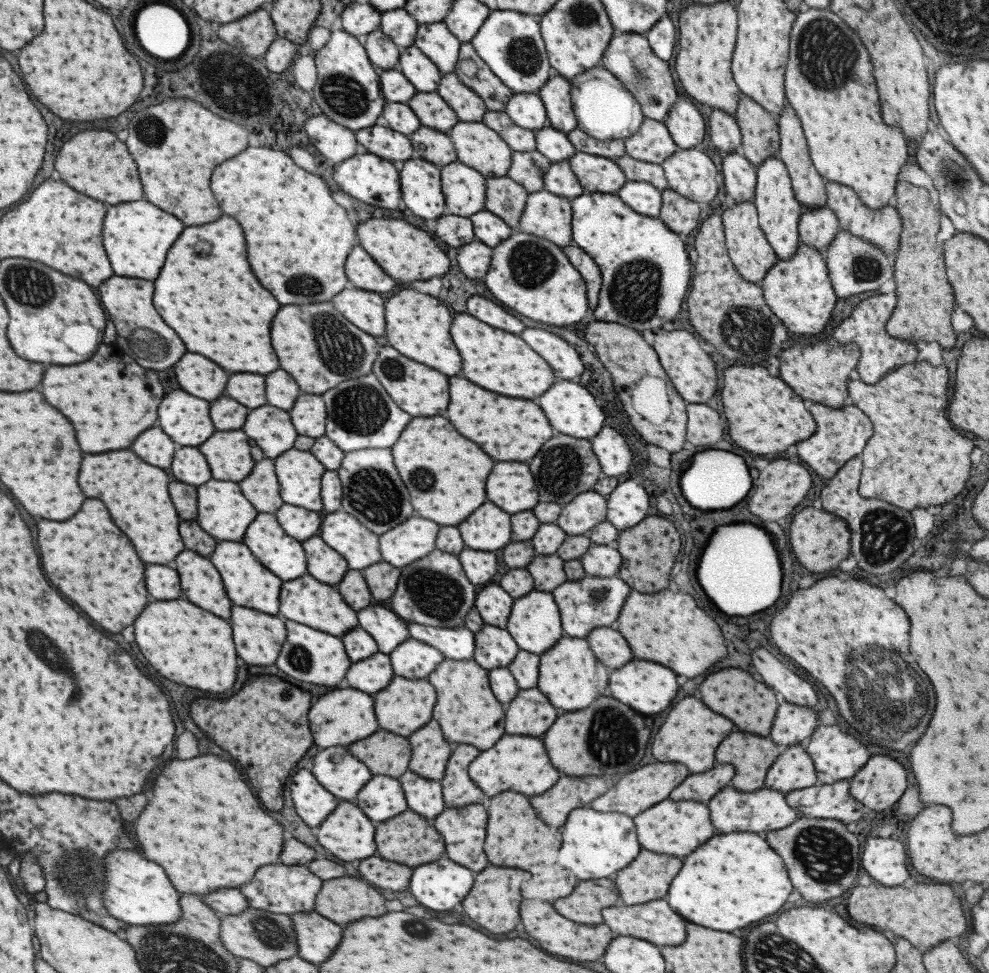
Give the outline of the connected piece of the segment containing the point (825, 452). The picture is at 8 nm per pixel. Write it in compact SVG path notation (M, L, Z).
M807 400L803 404L807 406L807 412L811 412L814 423L817 424L817 430L815 430L815 434L811 434L811 438L799 442L795 446L797 448L795 452L813 472L829 479L837 473L841 465L863 450L863 444L871 438L871 432L873 432L871 424L869 424L867 416L848 401L838 409L807 402Z

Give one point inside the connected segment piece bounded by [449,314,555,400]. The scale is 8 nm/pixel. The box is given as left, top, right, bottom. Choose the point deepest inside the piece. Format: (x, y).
(499, 362)

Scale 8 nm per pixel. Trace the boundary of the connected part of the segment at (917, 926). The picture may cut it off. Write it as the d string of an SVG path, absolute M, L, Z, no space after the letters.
M872 881L869 886L851 888L851 893L845 901L845 910L858 923L873 928L873 930L879 930L888 936L895 934L899 938L905 938L920 953L929 950L932 946L937 946L947 938L961 936L967 928L967 922L965 922L963 912L961 912L961 902L953 894L953 890L949 886L943 886L943 884L913 884L909 888L905 888L905 886L885 888L885 886L880 886L877 882Z

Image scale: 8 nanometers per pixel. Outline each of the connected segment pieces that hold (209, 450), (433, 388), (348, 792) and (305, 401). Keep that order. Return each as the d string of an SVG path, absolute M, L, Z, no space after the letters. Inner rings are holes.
M241 430L215 432L199 446L199 450L211 468L211 478L215 480L239 482L253 468L249 442Z
M383 346L379 350L377 360L373 362L373 374L391 396L391 400L409 416L437 416L443 414L447 408L447 378L437 370L429 370L419 362L411 362L391 346Z
M343 746L317 752L313 756L311 774L327 792L347 802L355 800L361 786L371 778L367 766L349 756Z
M301 394L289 410L289 416L298 435L314 439L324 435L326 408L320 395Z

